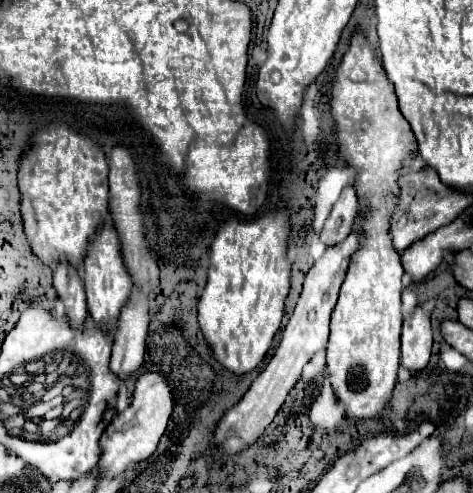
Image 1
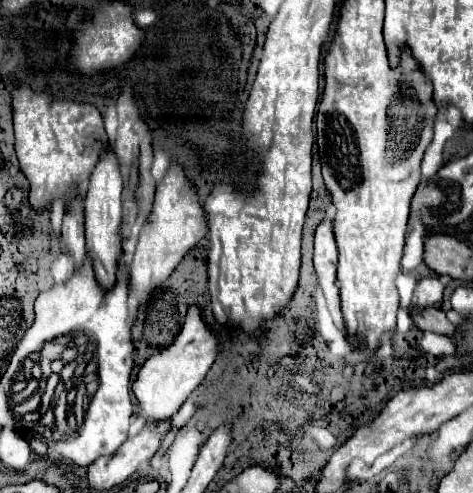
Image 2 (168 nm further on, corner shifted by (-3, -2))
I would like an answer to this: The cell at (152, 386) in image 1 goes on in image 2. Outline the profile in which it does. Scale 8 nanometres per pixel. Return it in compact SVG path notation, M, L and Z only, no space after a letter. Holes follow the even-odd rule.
M193 305L187 313L185 325L177 335L177 339L167 349L149 357L141 367L133 383L133 393L137 397L137 407L133 415L145 417L151 423L171 419L179 411L179 407L185 403L185 399L195 391L195 387L203 381L205 373L215 361L215 355L217 355L217 339L205 327L205 323L201 321L199 309Z

